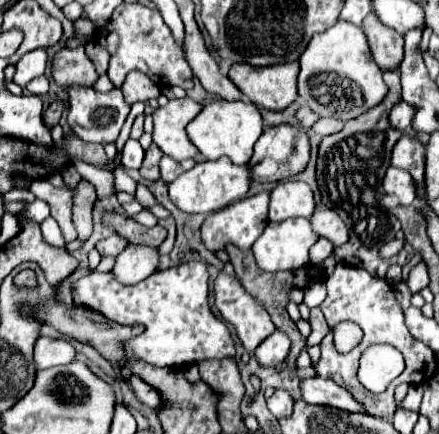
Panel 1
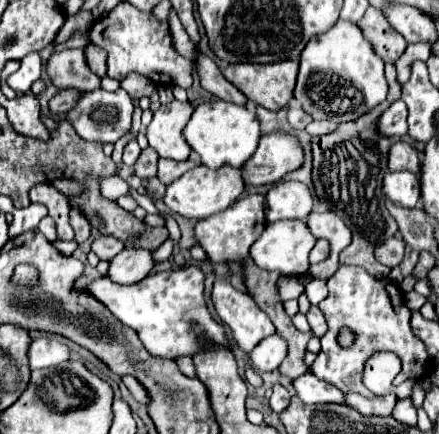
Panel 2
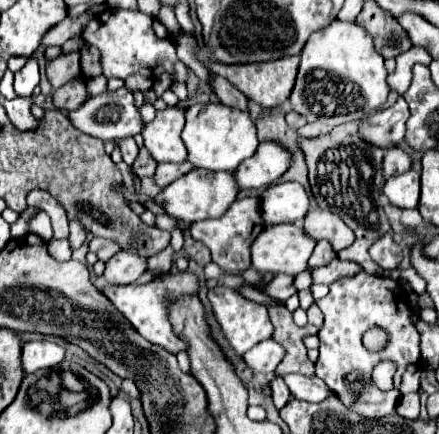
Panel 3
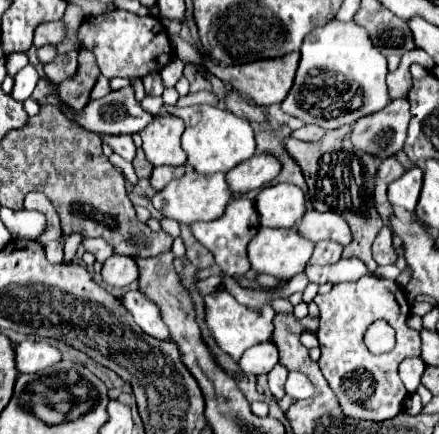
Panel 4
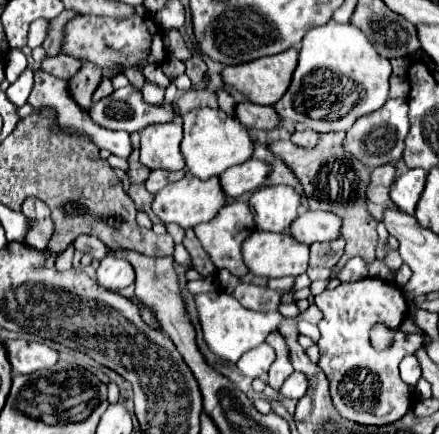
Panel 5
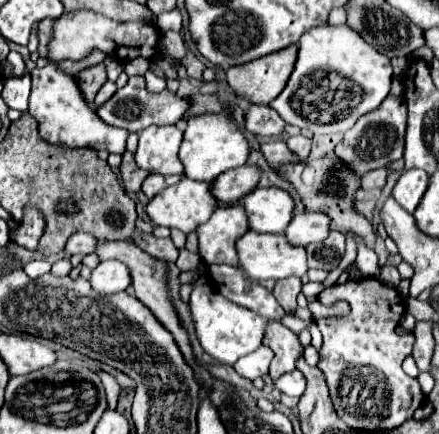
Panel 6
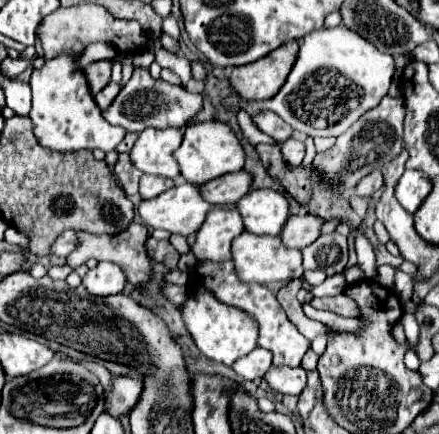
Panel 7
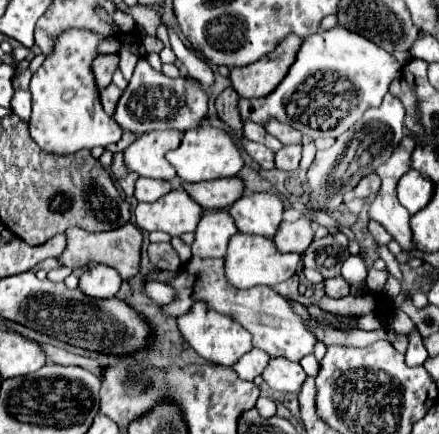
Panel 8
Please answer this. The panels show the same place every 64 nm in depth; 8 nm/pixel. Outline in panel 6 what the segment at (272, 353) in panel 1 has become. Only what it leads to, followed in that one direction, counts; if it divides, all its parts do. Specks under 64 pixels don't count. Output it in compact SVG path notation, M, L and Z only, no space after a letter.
M260 346L260 348L254 350L252 354L240 358L240 360L234 364L234 370L236 370L240 376L248 378L248 380L256 380L256 378L268 374L268 366L270 366L270 362L272 362L272 356L274 356L274 354L272 354L270 348Z

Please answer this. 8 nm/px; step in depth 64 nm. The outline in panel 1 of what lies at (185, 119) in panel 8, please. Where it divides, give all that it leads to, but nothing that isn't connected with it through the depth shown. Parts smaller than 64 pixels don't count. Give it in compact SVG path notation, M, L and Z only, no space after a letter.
M72 86L68 90L68 100L70 100L68 124L78 138L82 138L84 142L96 142L96 144L116 142L116 138L130 114L130 104L124 100L124 94L120 88L114 88L114 90L102 94L94 88Z

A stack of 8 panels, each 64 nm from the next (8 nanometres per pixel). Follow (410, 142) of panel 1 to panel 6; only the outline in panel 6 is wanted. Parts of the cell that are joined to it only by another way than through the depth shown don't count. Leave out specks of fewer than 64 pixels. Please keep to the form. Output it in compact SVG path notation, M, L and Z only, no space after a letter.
M376 168L368 174L362 176L362 184L360 188L362 190L374 190L374 188L382 188L386 184L386 176L388 176L388 170L386 168Z

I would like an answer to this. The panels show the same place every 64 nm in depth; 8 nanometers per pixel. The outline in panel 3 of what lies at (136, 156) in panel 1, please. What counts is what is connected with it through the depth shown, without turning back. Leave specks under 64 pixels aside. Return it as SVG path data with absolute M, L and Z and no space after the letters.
M124 138L124 140L118 140L118 142L116 142L116 146L120 148L124 162L126 162L128 166L132 166L132 162L134 162L134 160L136 160L136 156L138 156L138 146L136 146L134 138Z

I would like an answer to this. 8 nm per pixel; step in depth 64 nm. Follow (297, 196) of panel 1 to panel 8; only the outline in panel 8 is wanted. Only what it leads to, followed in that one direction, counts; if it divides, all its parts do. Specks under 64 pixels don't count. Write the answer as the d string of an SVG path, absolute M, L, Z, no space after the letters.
M258 192L246 194L236 200L228 212L236 222L238 232L244 234L258 234L272 238L280 220L282 220L282 200L276 194Z

